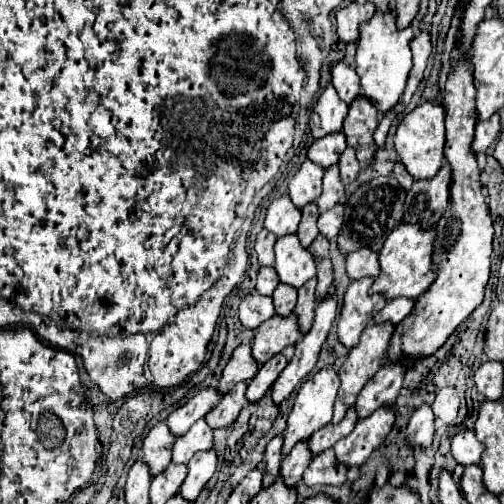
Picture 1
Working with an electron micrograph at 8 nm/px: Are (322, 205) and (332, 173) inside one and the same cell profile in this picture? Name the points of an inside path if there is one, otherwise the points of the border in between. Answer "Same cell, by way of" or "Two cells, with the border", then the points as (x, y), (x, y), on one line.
Same cell, by way of (330, 189)

